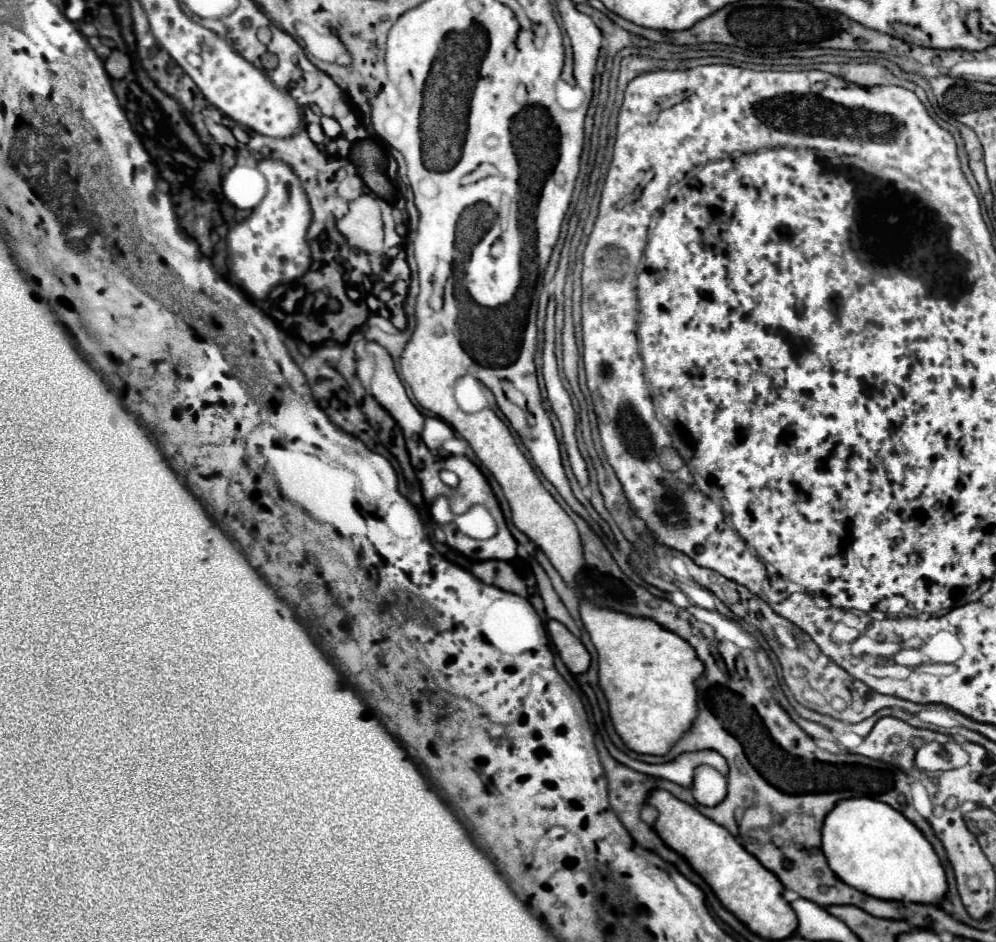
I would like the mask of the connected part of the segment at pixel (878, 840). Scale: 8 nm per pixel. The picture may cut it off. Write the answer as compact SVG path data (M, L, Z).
M873 798L839 800L825 816L823 854L831 870L849 886L881 900L925 900L939 904L947 892L945 870L925 836L901 812Z

